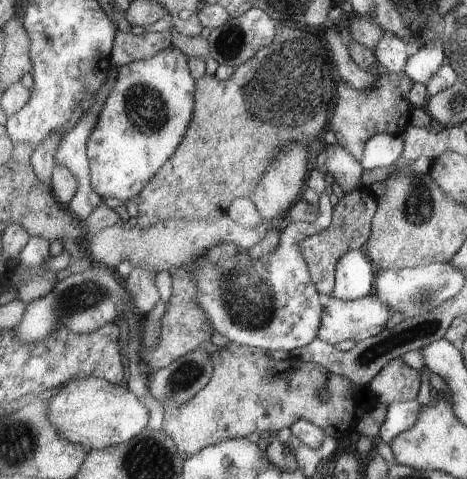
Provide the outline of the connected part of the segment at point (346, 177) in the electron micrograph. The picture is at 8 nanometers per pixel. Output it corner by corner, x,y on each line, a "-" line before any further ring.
324,145
326,154
325,167
335,178
336,184
345,194
358,190
363,184
365,168
359,160
342,145

